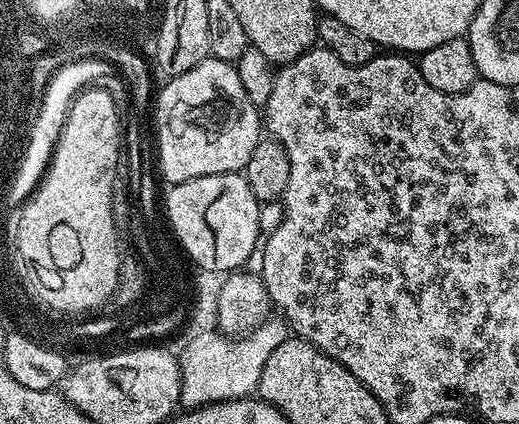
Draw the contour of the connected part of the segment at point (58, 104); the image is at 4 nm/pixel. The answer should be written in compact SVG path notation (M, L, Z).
M87 58L77 63L63 65L55 72L55 75L47 82L46 91L43 95L43 101L39 106L40 113L34 126L32 126L27 137L20 137L19 149L19 169L23 169L23 191L28 195L38 188L47 166L50 164L50 157L54 152L54 146L59 138L59 133L63 129L66 121L67 112L70 109L74 97L87 86L90 86L89 77L99 75L110 66L105 59Z

